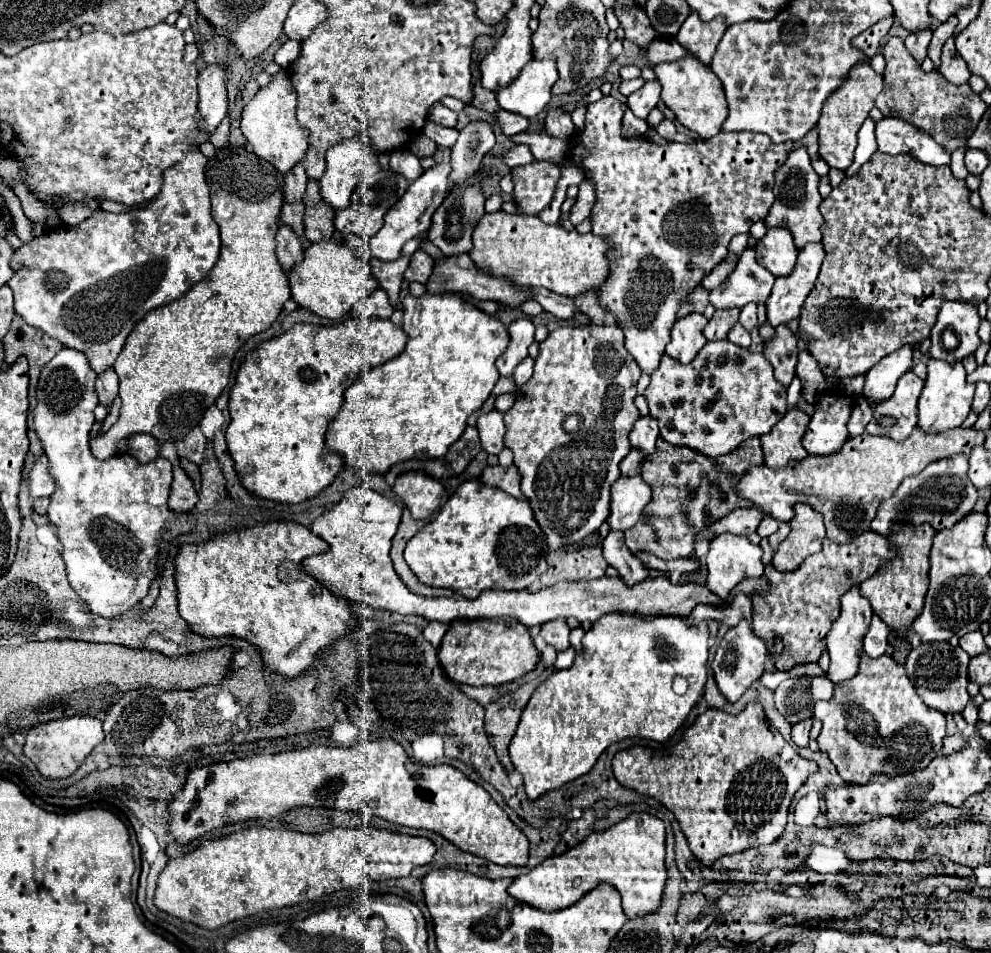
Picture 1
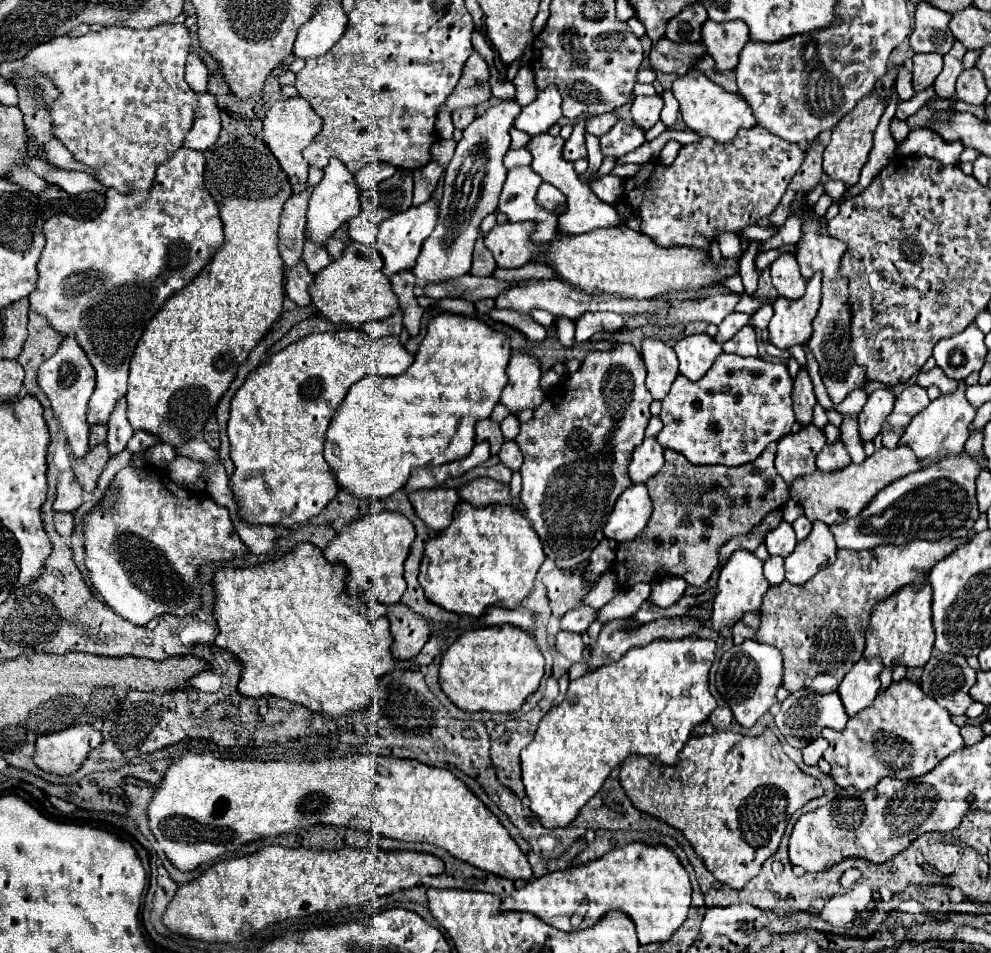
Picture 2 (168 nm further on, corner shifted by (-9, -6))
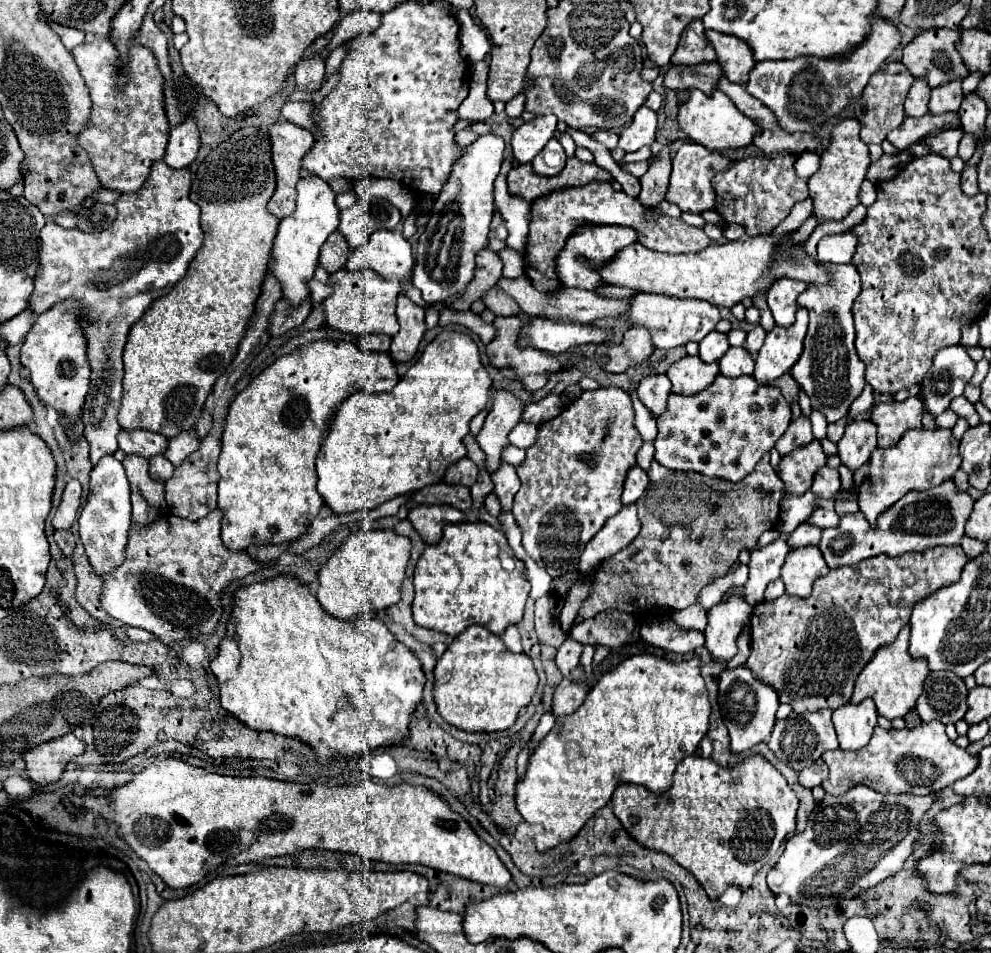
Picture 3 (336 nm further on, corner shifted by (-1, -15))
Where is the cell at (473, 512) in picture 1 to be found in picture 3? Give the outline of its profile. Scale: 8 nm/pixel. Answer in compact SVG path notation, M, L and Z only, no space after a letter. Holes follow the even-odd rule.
M457 522L447 524L439 544L431 544L421 554L415 574L413 618L419 626L459 636L469 626L479 624L493 634L503 634L509 624L523 616L523 606L529 596L529 582L525 578L525 562L519 560L501 530L487 522ZM501 554L513 558L513 568L501 564Z

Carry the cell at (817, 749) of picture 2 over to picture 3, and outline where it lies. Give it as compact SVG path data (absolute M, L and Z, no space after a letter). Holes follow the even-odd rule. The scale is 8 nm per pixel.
M821 758L815 760L815 764L811 764L809 768L799 772L799 784L803 784L805 788L819 786L825 778L827 778L827 764Z

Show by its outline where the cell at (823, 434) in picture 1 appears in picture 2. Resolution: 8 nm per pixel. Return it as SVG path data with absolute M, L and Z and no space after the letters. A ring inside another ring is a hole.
M841 441L833 445L825 445L823 451L817 455L817 469L819 471L839 471L851 463L849 453Z

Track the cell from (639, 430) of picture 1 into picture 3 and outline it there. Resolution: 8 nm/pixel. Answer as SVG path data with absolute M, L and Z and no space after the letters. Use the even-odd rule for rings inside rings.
M633 466L629 472L627 472L627 478L625 478L625 490L623 490L623 496L621 496L621 502L623 504L633 504L637 502L637 498L643 496L645 488L649 484L649 476L647 476L647 470L643 470L641 466Z

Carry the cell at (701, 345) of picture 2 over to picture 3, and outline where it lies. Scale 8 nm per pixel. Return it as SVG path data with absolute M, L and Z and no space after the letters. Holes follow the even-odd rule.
M685 356L671 364L667 376L673 384L675 394L697 394L713 382L717 372L717 362L707 364L699 356Z

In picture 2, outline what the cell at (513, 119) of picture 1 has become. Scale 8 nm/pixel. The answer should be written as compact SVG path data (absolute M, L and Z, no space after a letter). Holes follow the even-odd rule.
M547 133L543 135L537 135L529 141L527 149L531 151L533 155L533 165L531 169L535 173L541 175L543 181L555 185L565 197L567 197L567 211L559 217L559 223L557 223L557 229L563 233L563 235L581 235L581 233L589 233L593 229L601 229L601 227L619 227L623 225L623 219L621 215L617 213L615 205L609 205L609 203L603 203L587 183L581 183L579 181L579 175L575 173L573 169L573 163L567 161L563 157L563 145L565 145L565 139L563 137L551 137Z

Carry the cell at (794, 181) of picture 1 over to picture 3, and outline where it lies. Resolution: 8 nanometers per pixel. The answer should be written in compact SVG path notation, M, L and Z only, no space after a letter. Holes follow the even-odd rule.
M819 262L819 268L827 270L829 282L825 284L809 284L803 294L799 294L799 306L809 310L809 332L805 336L805 348L795 366L791 368L791 376L801 384L801 388L811 398L811 406L819 410L827 422L837 422L843 418L851 406L851 402L865 388L865 368L855 352L855 328L851 306L855 296L859 294L861 280L859 272L853 264L833 264Z

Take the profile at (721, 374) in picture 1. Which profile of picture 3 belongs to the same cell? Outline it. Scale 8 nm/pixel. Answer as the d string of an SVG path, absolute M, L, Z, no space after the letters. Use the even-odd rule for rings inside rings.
M717 374L713 384L693 396L669 394L665 412L657 418L659 434L653 440L655 460L671 470L693 470L711 478L723 478L729 482L739 482L743 476L753 472L759 458L769 452L775 442L783 436L791 422L791 408L777 386L759 384L753 376L727 378Z

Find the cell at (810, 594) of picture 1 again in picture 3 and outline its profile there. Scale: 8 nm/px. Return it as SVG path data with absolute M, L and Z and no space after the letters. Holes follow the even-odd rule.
M957 544L957 546L931 548L931 550L927 550L927 552L907 552L907 554L903 554L903 556L895 556L895 558L891 558L891 556L887 556L887 554L879 554L879 556L867 558L867 560L855 564L855 566L831 568L825 578L815 580L811 596L799 598L799 596L783 594L783 596L779 596L779 598L773 600L773 602L761 602L761 604L757 604L757 606L753 608L753 614L751 614L751 656L749 656L749 660L747 660L747 666L751 668L751 672L755 672L755 676L759 676L759 680L763 680L765 684L773 684L773 688L775 688L777 694L779 694L779 700L791 704L795 712L815 712L815 710L821 710L821 708L835 710L835 708L839 708L841 704L845 704L845 702L851 700L855 678L859 676L859 672L863 670L863 666L871 660L871 656L875 654L875 650L877 650L881 644L889 644L891 640L895 640L895 636L899 634L899 630L901 630L901 628L907 624L907 620L911 618L911 608L915 606L915 602L921 600L923 596L929 596L929 594L935 592L937 588L943 588L943 586L953 584L955 580L959 580L961 570L963 570L963 566L965 566L967 560L969 560L967 554L965 554L963 548Z

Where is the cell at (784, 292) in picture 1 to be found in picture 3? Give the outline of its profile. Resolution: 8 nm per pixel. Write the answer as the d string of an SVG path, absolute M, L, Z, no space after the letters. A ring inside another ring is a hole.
M807 308L797 310L797 320L793 326L775 326L767 332L765 344L755 358L755 380L759 384L769 384L787 372L803 352L803 340L807 334L809 312Z

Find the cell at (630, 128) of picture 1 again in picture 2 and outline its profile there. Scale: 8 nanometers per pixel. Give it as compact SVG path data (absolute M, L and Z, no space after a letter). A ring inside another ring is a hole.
M625 119L625 121L617 121L599 139L601 139L603 157L609 157L609 155L623 157L629 151L633 151L645 143L645 133L639 131L639 127L631 119Z

